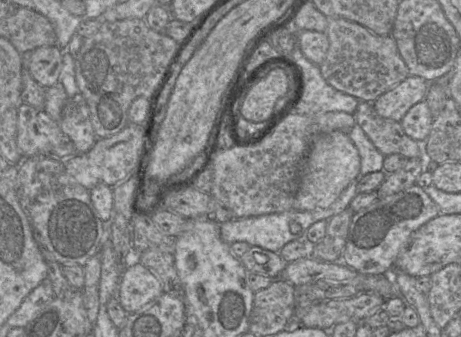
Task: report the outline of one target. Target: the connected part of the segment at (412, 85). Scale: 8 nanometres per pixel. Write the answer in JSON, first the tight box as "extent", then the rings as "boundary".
{"extent":[372,75,429,122],"boundary":[[[409,75],[372,104],[380,116],[401,122],[412,106],[425,99],[428,87],[429,83],[422,77]]]}

